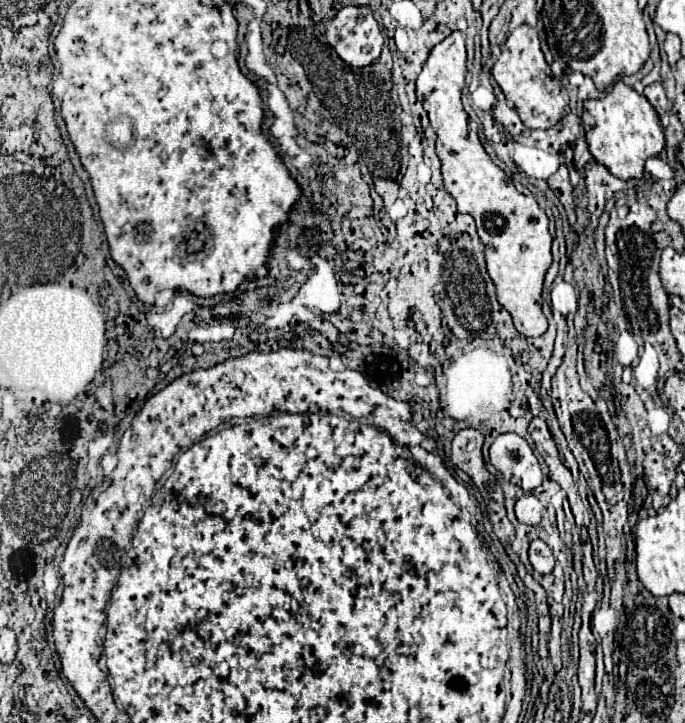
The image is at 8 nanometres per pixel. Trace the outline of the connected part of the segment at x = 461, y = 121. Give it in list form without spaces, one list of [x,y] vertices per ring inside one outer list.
[[[454,31],[430,51],[422,73],[416,79],[416,95],[422,99],[430,125],[438,135],[436,155],[442,163],[444,187],[456,199],[458,211],[474,217],[478,235],[486,245],[486,265],[490,279],[496,285],[500,305],[512,315],[518,333],[524,337],[540,337],[548,329],[548,321],[540,307],[544,275],[552,265],[552,235],[548,231],[548,217],[532,195],[516,191],[510,177],[494,165],[490,155],[484,151],[478,137],[478,125],[472,123],[460,101],[464,77],[464,35]]]

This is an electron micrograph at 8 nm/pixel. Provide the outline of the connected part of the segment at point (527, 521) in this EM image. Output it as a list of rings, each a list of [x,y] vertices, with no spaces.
[[[526,493],[516,501],[516,517],[524,525],[536,525],[540,523],[544,513],[544,505],[538,501],[538,497]]]

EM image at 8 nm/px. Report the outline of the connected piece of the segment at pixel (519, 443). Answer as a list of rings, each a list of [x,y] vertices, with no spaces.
[[[516,433],[496,437],[490,447],[490,463],[502,473],[504,479],[522,487],[524,491],[532,491],[544,479],[532,447]]]

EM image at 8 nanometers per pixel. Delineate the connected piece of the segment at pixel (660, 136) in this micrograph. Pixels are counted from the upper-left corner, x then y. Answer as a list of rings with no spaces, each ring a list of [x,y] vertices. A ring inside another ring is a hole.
[[[616,81],[606,97],[584,101],[582,123],[590,153],[618,179],[642,177],[644,161],[664,151],[666,137],[658,113],[642,93],[634,91],[622,81]]]

